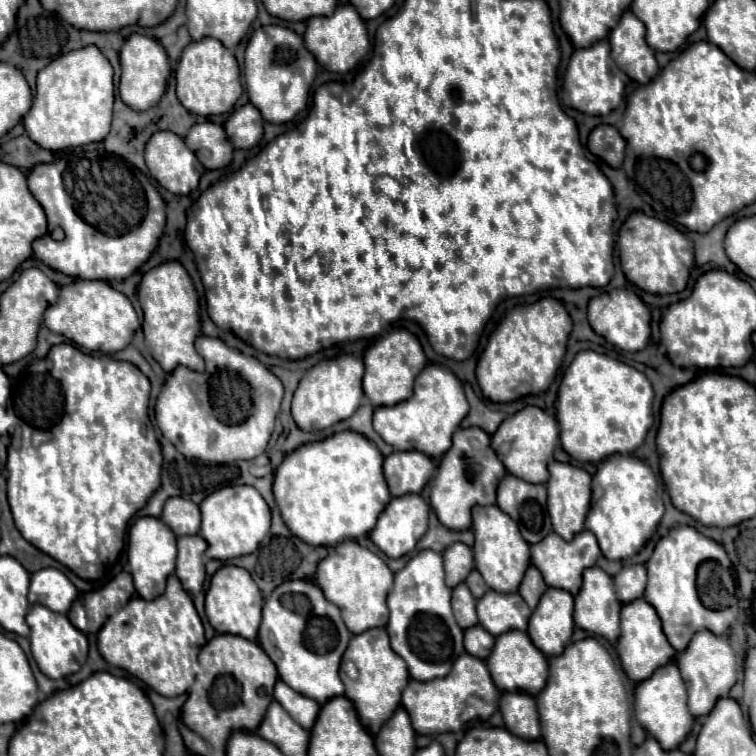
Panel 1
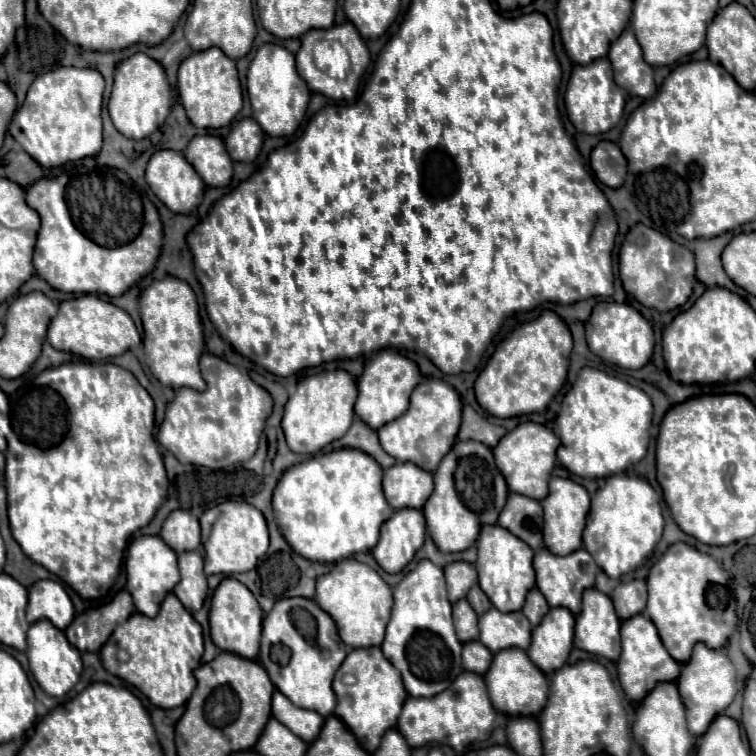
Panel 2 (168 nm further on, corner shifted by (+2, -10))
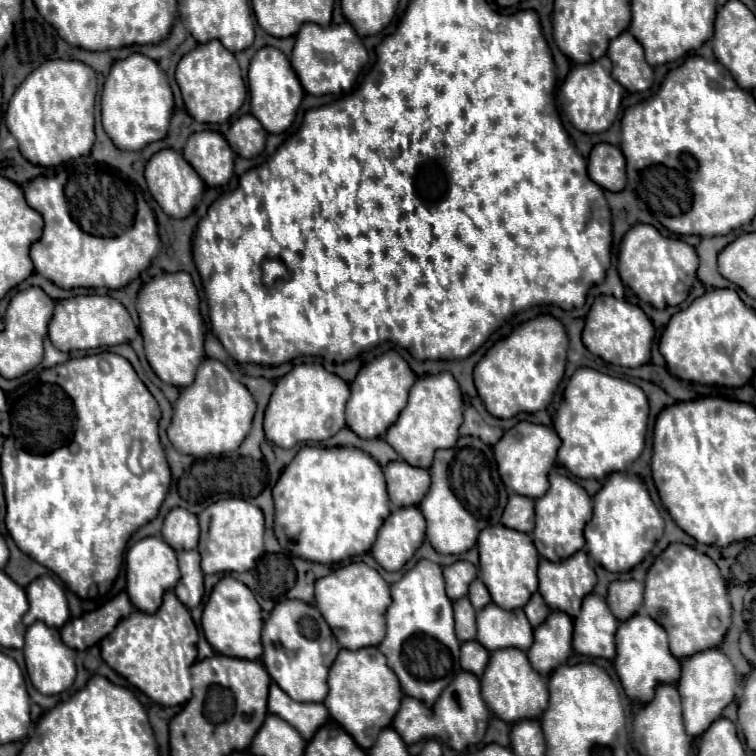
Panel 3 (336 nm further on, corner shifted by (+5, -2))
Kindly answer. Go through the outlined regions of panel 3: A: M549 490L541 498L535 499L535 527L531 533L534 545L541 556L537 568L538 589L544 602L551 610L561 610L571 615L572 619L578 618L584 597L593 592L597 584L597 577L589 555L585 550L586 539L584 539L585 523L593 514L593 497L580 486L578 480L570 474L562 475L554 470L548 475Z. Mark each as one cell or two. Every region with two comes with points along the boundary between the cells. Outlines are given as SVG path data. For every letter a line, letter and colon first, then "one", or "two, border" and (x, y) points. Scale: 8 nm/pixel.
A: two, border (584, 549), (578, 549), (559, 561), (552, 561), (546, 557), (541, 557)

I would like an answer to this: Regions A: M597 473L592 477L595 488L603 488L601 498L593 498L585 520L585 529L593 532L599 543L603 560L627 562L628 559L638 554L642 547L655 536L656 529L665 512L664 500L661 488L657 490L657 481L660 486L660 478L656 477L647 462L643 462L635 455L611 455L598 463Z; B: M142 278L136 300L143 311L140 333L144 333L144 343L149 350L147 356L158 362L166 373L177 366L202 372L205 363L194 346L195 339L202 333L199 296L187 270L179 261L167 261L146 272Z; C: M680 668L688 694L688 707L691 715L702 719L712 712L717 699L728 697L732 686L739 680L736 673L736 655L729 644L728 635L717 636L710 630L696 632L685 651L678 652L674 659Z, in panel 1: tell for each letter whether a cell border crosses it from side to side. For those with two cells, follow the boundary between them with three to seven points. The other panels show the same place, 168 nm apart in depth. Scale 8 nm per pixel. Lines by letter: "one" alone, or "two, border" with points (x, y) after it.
A: one
B: one
C: one

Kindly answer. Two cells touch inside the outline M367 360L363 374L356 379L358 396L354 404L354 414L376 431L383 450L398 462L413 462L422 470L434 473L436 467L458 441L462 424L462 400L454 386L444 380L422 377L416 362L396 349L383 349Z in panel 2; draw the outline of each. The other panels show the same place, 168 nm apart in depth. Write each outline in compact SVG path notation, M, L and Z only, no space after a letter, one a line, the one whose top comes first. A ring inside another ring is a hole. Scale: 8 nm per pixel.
M383 349L367 360L363 374L356 379L358 396L354 404L354 414L376 431L384 424L394 422L407 411L412 391L422 382L422 375L416 362L396 349Z
M424 377L412 391L407 411L404 411L403 415L396 418L394 422L384 424L383 427L376 430L379 442L383 450L389 456L396 458L398 462L413 462L422 470L434 473L444 455L447 455L458 441L458 432L460 424L462 424L462 407L461 397L454 386L450 386L449 383L438 380L438 378Z

